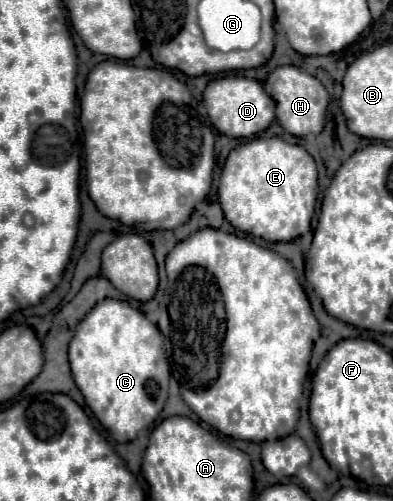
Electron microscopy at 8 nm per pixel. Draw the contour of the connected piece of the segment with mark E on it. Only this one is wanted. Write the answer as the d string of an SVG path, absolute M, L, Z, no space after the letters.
M280 137L252 139L230 151L218 185L218 201L224 217L238 231L268 243L292 241L310 231L318 195L316 177L316 163L304 147L290 145Z

